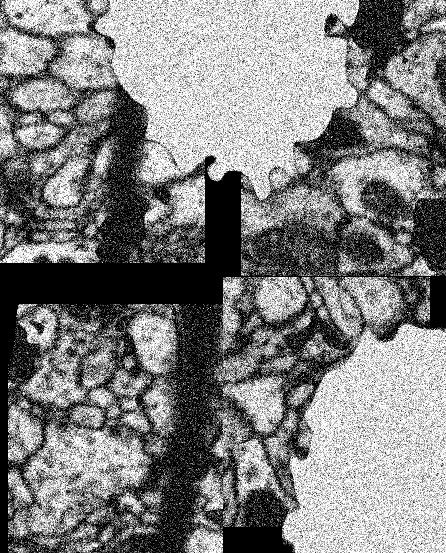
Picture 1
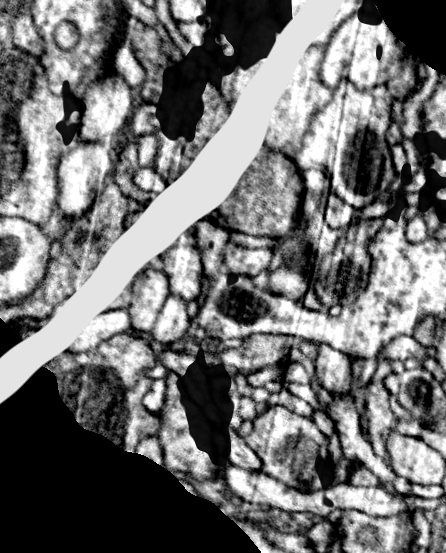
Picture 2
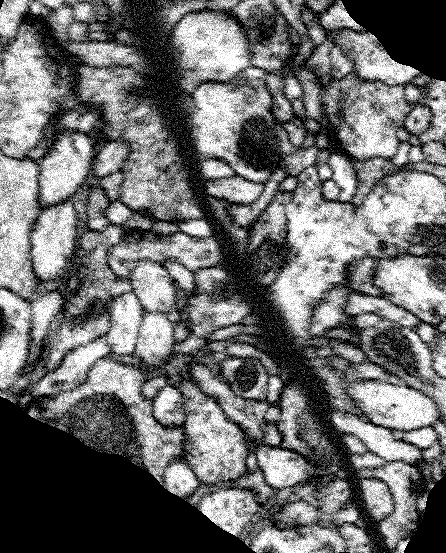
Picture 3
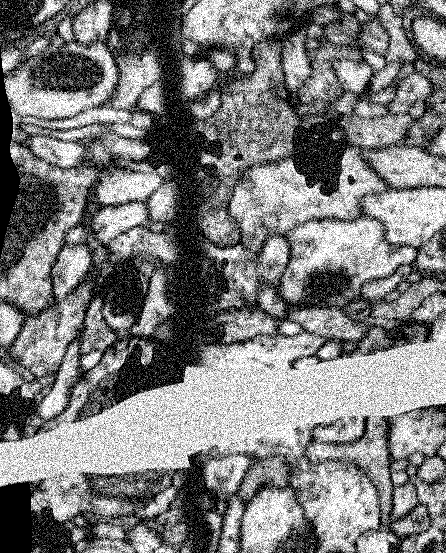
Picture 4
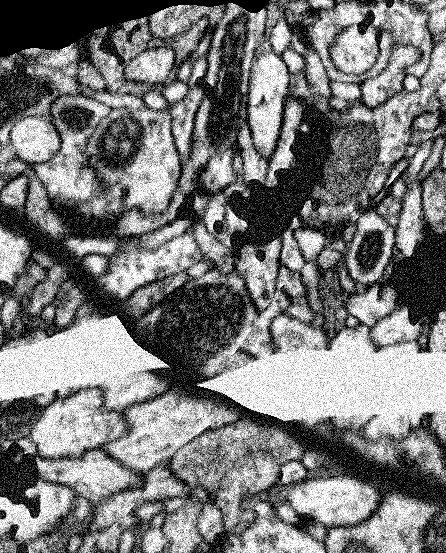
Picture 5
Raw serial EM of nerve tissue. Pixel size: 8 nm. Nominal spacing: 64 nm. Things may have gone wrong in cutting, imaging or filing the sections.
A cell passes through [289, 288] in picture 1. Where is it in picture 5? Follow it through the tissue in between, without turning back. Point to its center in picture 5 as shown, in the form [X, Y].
[267, 90]

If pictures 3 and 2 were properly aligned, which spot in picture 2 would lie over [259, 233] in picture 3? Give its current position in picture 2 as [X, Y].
[343, 253]

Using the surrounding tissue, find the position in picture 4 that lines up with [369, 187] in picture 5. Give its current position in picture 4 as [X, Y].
[87, 385]

